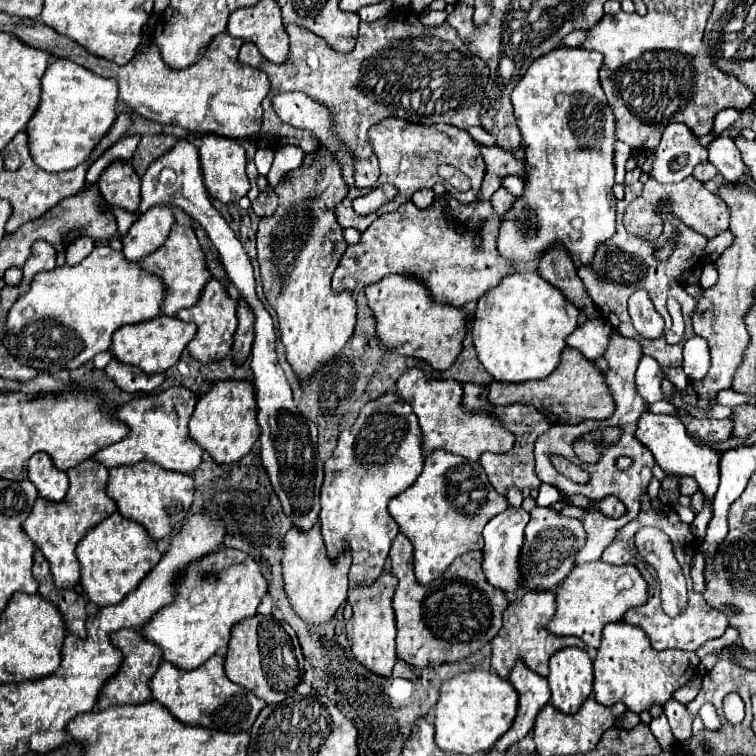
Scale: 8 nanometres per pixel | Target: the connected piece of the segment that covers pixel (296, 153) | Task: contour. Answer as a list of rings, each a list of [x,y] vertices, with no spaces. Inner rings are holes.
[[[290,144],[278,148],[278,150],[276,150],[276,156],[274,156],[272,170],[270,170],[270,174],[266,176],[268,182],[270,182],[272,186],[276,186],[290,170],[294,170],[294,168],[300,166],[302,156],[304,156],[302,148],[296,148],[296,146],[290,146]]]

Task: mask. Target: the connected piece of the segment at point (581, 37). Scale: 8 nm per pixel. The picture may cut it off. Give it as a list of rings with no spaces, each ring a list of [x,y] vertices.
[[[576,30],[576,32],[570,32],[570,34],[562,40],[562,44],[564,44],[564,46],[578,46],[578,44],[584,44],[586,38],[588,38],[588,30]]]

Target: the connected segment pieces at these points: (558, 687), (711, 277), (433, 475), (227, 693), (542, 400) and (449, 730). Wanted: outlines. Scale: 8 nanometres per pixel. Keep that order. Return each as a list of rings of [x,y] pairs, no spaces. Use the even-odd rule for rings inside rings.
[[[562,648],[550,658],[548,684],[552,690],[552,706],[564,714],[576,714],[582,702],[592,694],[592,660],[582,648]]]
[[[708,262],[708,264],[704,266],[704,270],[702,270],[702,276],[700,276],[698,284],[700,284],[702,288],[710,288],[712,284],[716,284],[716,278],[718,278],[718,268],[714,266],[714,262]]]
[[[444,450],[430,452],[416,482],[402,494],[394,496],[388,504],[390,516],[414,546],[414,572],[422,584],[438,578],[452,560],[464,552],[482,550],[482,528],[486,526],[486,520],[506,508],[508,500],[494,492],[478,462],[470,462]]]
[[[214,654],[210,660],[206,660],[206,664],[194,670],[182,670],[164,660],[150,680],[150,688],[152,698],[164,704],[174,718],[192,726],[208,726],[226,732],[250,730],[254,720],[258,718],[258,712],[266,706],[266,702],[254,696],[250,690],[228,680],[224,672],[224,656],[220,654]]]
[[[564,348],[558,368],[544,380],[534,382],[522,382],[522,384],[502,384],[502,382],[490,382],[490,394],[488,400],[498,404],[526,404],[540,410],[544,416],[558,418],[566,424],[580,424],[588,418],[606,420],[614,414],[616,404],[614,398],[604,382],[604,372],[596,368],[596,364],[582,356],[582,352],[574,348]]]
[[[470,670],[454,676],[440,688],[440,700],[436,702],[436,744],[444,752],[478,754],[488,752],[496,740],[508,732],[518,712],[518,692],[510,680],[502,680],[496,672]]]

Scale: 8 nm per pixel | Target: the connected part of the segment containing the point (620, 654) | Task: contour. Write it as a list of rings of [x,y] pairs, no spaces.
[[[626,622],[606,624],[602,632],[602,644],[594,660],[594,698],[612,706],[616,702],[626,704],[632,712],[648,712],[654,704],[664,706],[672,692],[690,682],[700,658],[696,652],[686,650],[654,650],[646,632]]]

